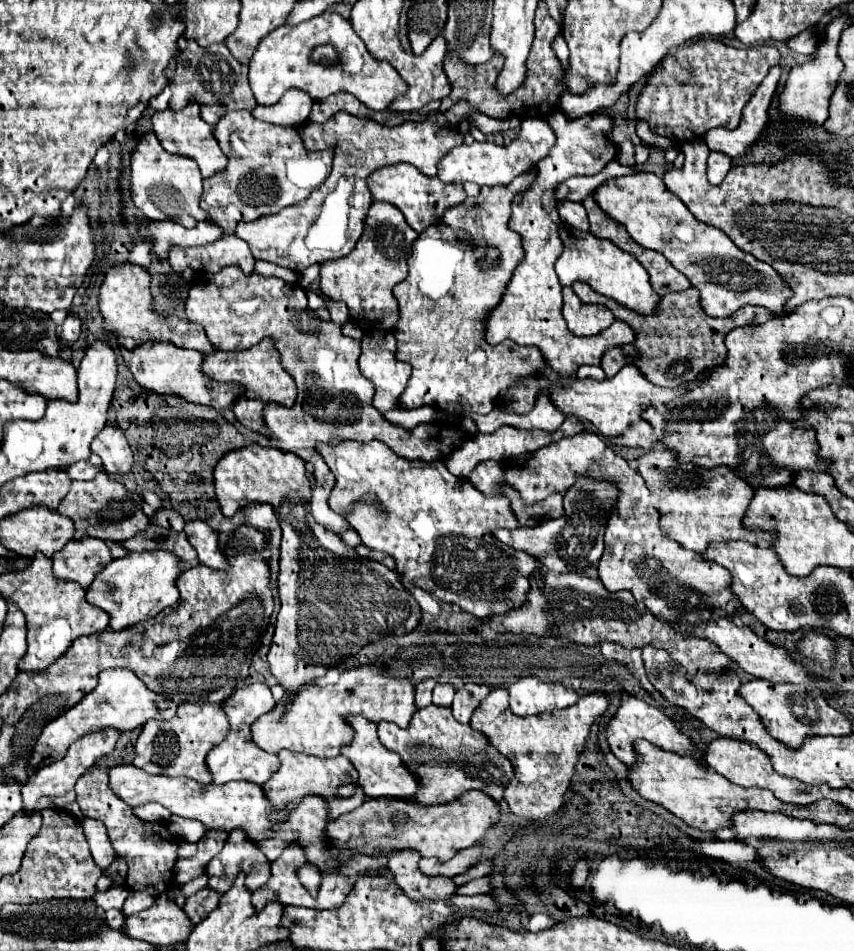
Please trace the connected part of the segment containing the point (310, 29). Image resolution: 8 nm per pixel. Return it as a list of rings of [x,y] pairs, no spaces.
[[[321,14],[307,22],[301,22],[297,26],[285,24],[285,26],[275,28],[273,32],[269,32],[261,40],[259,48],[255,50],[255,54],[249,62],[249,84],[255,94],[255,100],[263,106],[275,104],[289,88],[301,88],[301,90],[309,92],[313,100],[325,100],[331,94],[349,92],[371,110],[385,110],[393,98],[405,94],[405,90],[407,90],[407,84],[403,82],[399,72],[395,72],[389,62],[371,58],[363,40],[353,32],[349,20],[345,20],[339,14]]]

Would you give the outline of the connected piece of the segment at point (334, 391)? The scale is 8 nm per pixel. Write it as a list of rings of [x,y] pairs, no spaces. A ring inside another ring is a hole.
[[[227,266],[217,274],[203,274],[199,276],[199,280],[193,284],[193,288],[189,290],[187,296],[187,318],[193,322],[199,322],[205,332],[207,338],[211,340],[211,344],[217,350],[245,350],[255,346],[259,340],[263,340],[265,336],[275,338],[275,348],[281,352],[281,364],[283,368],[295,378],[295,384],[299,388],[299,396],[293,408],[283,408],[279,404],[271,402],[264,410],[263,418],[269,426],[267,426],[267,434],[269,438],[279,440],[279,448],[297,454],[299,458],[303,458],[307,462],[309,468],[313,468],[313,476],[315,482],[311,486],[311,512],[315,516],[315,520],[327,528],[331,528],[335,534],[341,534],[343,528],[351,528],[347,518],[343,518],[343,514],[335,514],[329,506],[327,506],[327,498],[333,490],[335,484],[335,476],[329,472],[329,466],[323,462],[323,456],[315,450],[315,444],[325,442],[325,444],[339,444],[343,440],[381,440],[385,442],[393,452],[397,452],[399,456],[407,456],[407,458],[423,458],[423,462],[433,462],[433,460],[445,460],[447,454],[451,454],[451,444],[453,448],[459,448],[465,438],[467,432],[457,426],[457,424],[441,424],[441,422],[429,422],[429,424],[417,424],[415,428],[403,428],[397,424],[387,422],[379,410],[375,410],[375,406],[371,406],[371,398],[373,398],[373,386],[369,386],[369,382],[363,378],[363,374],[359,372],[359,350],[361,350],[361,342],[355,338],[349,338],[341,332],[341,326],[335,324],[333,320],[323,320],[319,318],[307,304],[307,292],[299,286],[299,284],[285,284],[279,278],[265,278],[259,274],[251,274],[245,276],[239,266]],[[311,386],[321,386],[319,396],[313,396]],[[329,398],[335,400],[337,404],[337,416],[333,422],[329,422]]]

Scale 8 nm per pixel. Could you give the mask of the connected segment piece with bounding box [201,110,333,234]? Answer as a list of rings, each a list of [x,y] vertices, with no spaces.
[[[249,110],[227,112],[215,126],[215,138],[229,158],[229,164],[223,172],[205,180],[203,186],[207,192],[213,184],[227,182],[233,194],[229,196],[227,206],[209,206],[205,200],[201,200],[201,206],[209,212],[211,220],[225,230],[225,234],[233,234],[237,222],[241,220],[255,220],[259,216],[275,214],[285,206],[309,198],[309,194],[321,186],[331,172],[331,148],[307,152],[297,128],[261,122]]]

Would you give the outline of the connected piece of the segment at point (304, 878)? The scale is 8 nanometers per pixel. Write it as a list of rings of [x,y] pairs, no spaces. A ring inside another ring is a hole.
[[[307,864],[303,868],[297,870],[297,876],[301,880],[301,884],[311,892],[311,894],[317,894],[319,892],[319,886],[321,886],[321,872],[313,866],[313,864]]]

